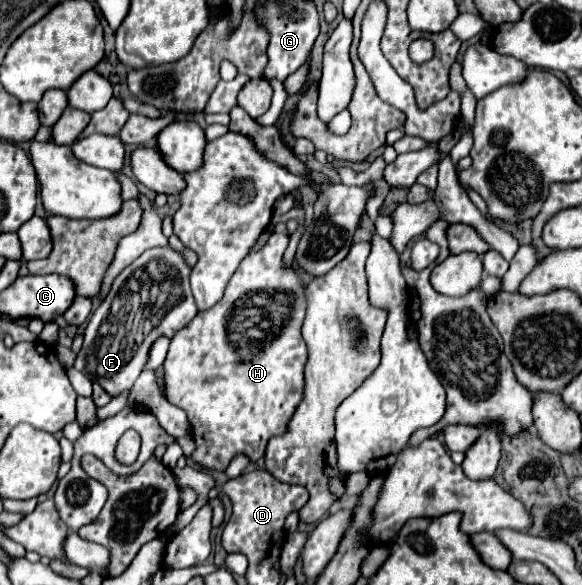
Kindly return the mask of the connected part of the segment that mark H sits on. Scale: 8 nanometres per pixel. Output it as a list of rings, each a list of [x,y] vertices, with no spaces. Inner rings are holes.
[[[271,234],[261,250],[251,252],[241,262],[231,276],[223,298],[213,308],[197,312],[195,320],[171,338],[169,354],[161,368],[165,376],[165,394],[171,404],[187,412],[197,444],[193,460],[207,468],[225,470],[239,452],[245,452],[251,462],[263,458],[269,438],[287,430],[287,422],[303,398],[303,368],[307,362],[307,346],[301,336],[305,288],[293,268],[283,268],[283,252],[287,244],[287,234]]]

